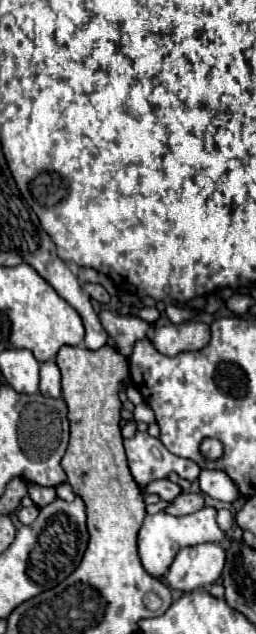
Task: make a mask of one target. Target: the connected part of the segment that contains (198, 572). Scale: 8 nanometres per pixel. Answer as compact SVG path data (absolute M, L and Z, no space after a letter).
M205 542L179 550L167 572L167 584L175 590L189 592L213 584L223 570L225 554L219 544Z

